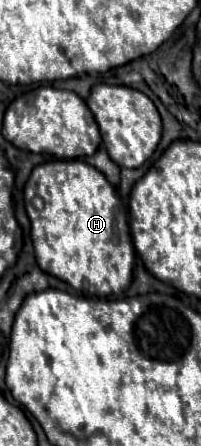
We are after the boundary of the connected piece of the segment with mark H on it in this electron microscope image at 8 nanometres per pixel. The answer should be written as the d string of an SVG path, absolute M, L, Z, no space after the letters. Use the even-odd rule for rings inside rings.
M49 160L33 168L25 184L25 208L31 220L31 238L39 268L43 272L61 278L75 290L91 296L111 296L121 294L131 282L131 270L135 260L135 248L127 224L127 208L117 198L115 188L107 178L91 164L81 160ZM33 196L43 200L43 210L35 210L31 204Z

